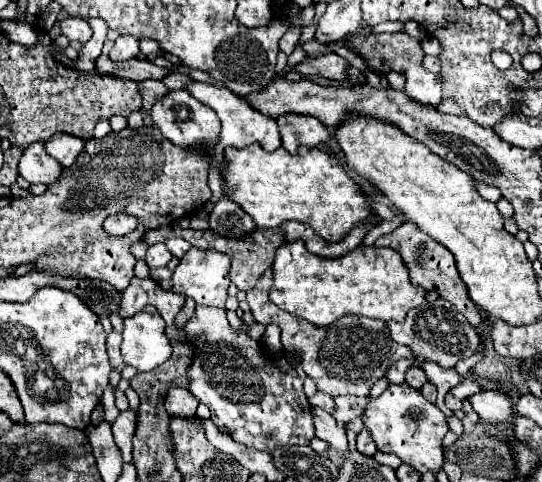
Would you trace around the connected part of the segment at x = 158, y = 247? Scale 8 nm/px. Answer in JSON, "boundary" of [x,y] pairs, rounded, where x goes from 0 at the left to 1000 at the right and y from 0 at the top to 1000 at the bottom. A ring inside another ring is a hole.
{"boundary":[[[303,504],[277,508],[273,521],[269,521],[269,533],[266,533],[266,541],[273,546],[273,554],[306,554],[314,537],[317,537],[317,529],[314,529],[314,521],[306,517]]]}

